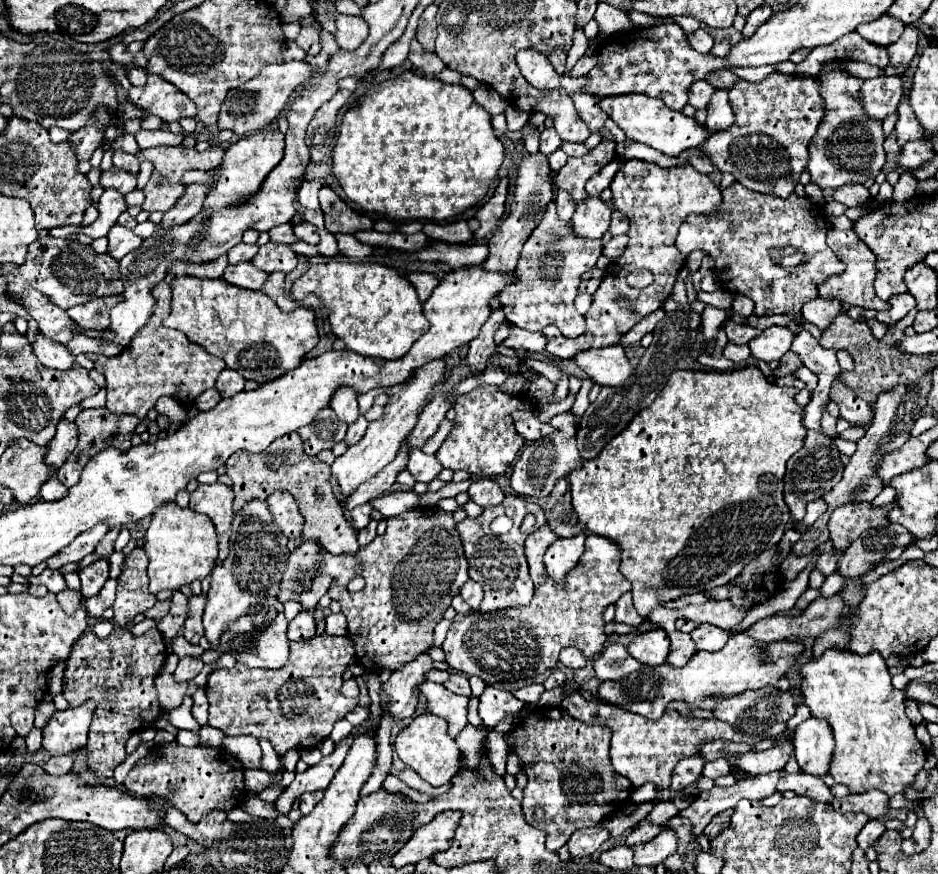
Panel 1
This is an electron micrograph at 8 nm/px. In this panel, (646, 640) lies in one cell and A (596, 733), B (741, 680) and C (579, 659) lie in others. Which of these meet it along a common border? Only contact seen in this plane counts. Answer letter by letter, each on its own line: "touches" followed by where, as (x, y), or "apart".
A: apart
B: touches (654, 666)
C: apart

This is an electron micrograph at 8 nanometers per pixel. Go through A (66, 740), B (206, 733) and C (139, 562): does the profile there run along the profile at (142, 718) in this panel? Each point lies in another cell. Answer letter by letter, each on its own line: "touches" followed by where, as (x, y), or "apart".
A: touches (92, 715)
B: apart
C: touches (121, 625)

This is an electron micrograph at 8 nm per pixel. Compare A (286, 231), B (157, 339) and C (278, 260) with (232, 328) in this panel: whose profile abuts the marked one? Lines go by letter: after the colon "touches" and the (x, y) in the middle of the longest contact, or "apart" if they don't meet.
A: apart
B: touches (182, 331)
C: apart

